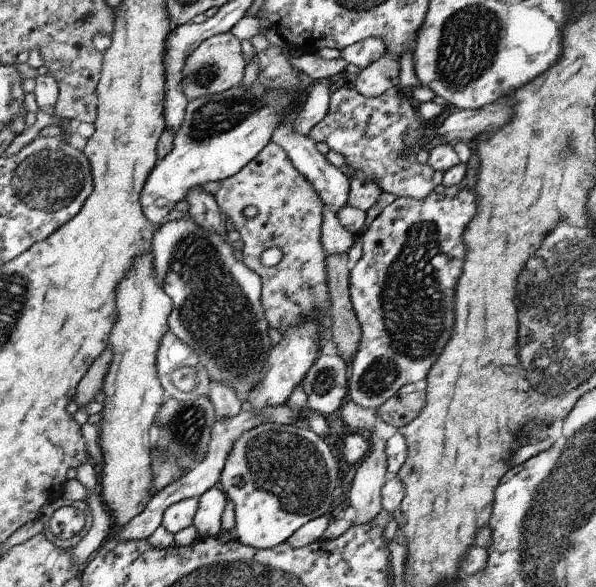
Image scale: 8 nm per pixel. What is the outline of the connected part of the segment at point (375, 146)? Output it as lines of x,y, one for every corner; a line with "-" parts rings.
400,86
376,97
363,96
356,87
341,87
330,94
327,114
308,135
316,143
325,142
329,150
345,158
345,164
352,166
356,172
363,172
383,191
421,200
436,187
431,180
435,170
415,159
419,150
429,150
431,147
424,134
425,124
415,113
415,103

